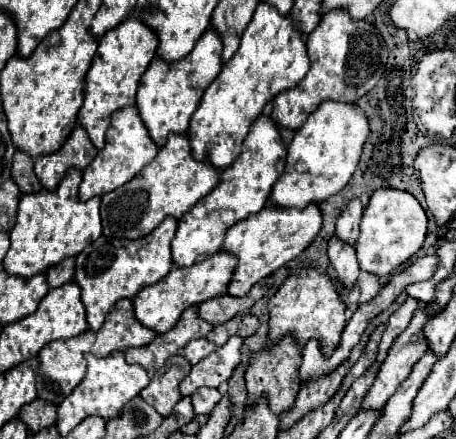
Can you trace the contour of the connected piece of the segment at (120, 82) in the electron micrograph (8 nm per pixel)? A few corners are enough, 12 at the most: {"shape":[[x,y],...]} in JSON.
{"shape":[[127,17],[99,39],[79,123],[97,149],[135,103],[157,33]]}

